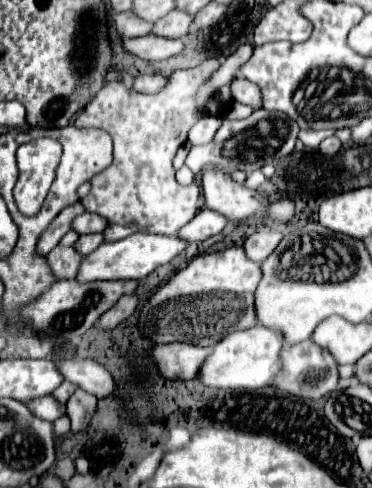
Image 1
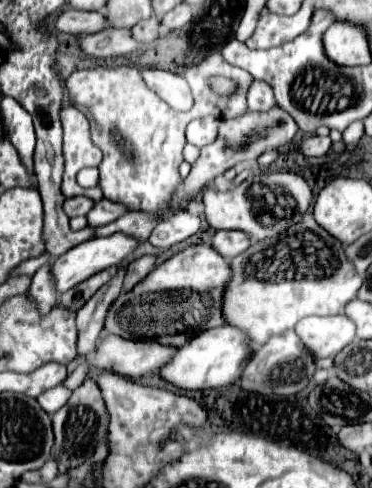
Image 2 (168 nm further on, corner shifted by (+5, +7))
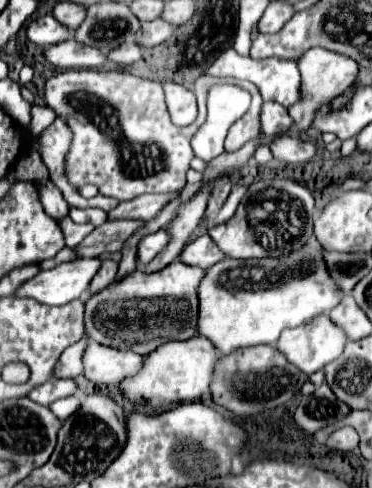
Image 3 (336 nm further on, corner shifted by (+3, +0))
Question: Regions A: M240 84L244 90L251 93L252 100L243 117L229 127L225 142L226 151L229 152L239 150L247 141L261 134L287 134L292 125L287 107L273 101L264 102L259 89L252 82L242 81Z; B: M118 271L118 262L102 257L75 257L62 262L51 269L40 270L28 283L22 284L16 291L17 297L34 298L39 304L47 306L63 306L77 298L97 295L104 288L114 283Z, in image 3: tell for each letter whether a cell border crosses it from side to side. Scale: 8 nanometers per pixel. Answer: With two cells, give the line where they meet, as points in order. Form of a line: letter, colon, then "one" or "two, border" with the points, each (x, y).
A: two, border (264, 102), (259, 110), (259, 130), (261, 133)
B: two, border (103, 258), (100, 267), (87, 286), (87, 295)

